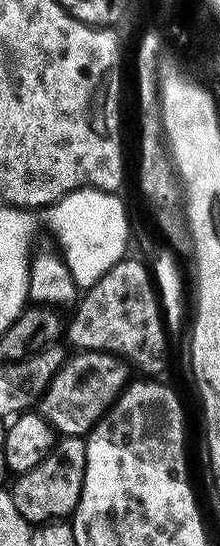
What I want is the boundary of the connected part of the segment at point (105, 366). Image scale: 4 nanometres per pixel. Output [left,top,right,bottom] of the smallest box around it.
[37,351,129,436]

